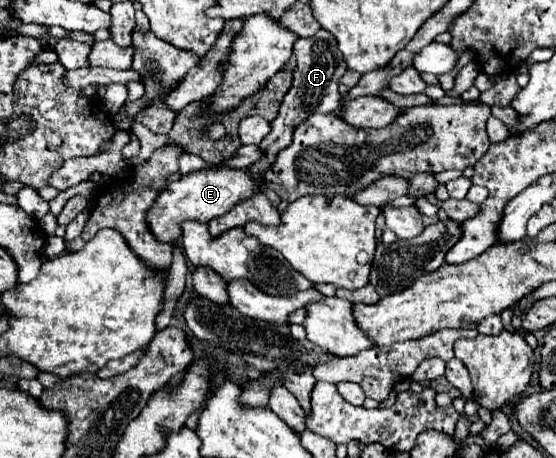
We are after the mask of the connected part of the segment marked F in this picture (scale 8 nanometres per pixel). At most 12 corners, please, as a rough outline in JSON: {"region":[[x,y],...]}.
{"region":[[321,29],[297,39],[293,85],[251,165],[263,173],[299,121],[333,113],[347,65]]}

